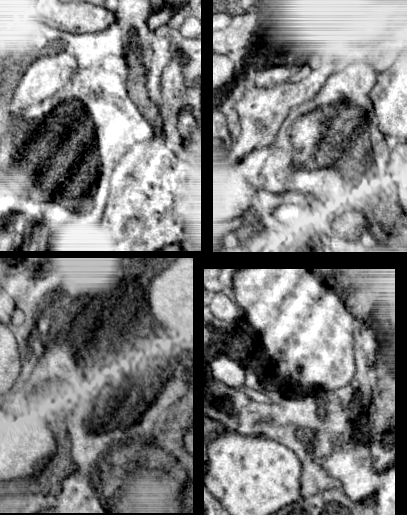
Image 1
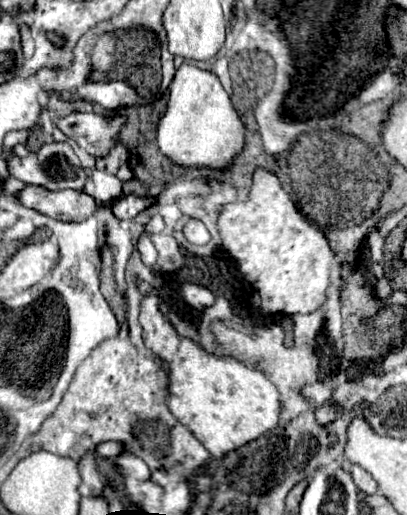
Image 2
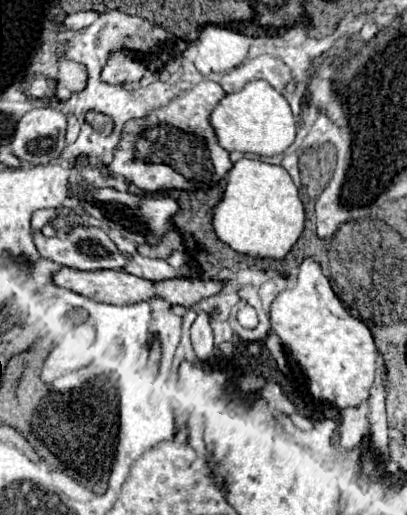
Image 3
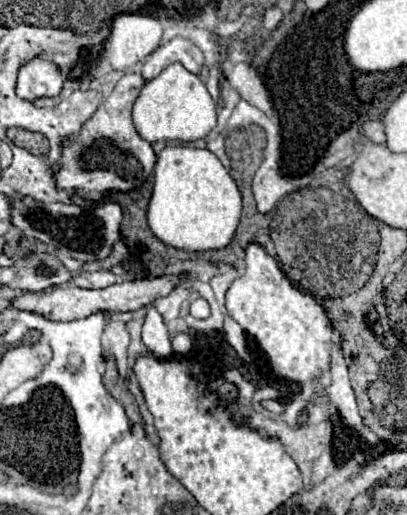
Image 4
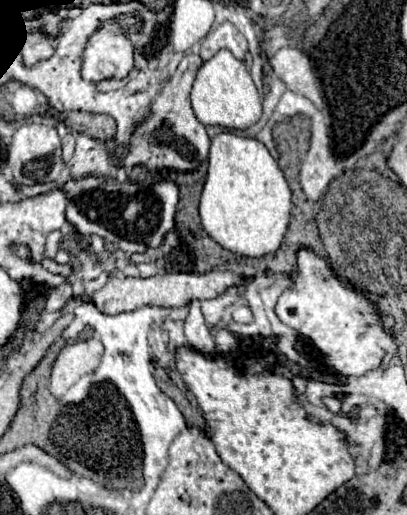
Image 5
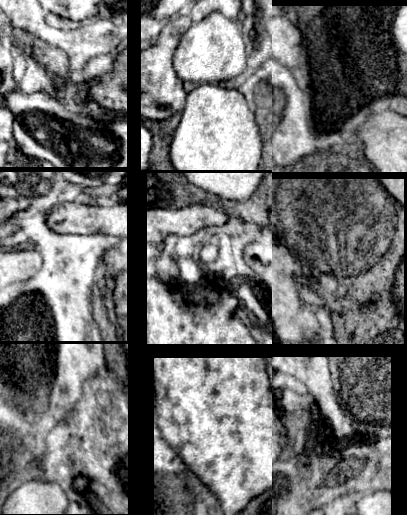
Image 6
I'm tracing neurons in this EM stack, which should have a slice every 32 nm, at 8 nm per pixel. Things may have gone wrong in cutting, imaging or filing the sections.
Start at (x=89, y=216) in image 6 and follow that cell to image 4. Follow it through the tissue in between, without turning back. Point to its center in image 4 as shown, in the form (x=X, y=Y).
(x=66, y=303)

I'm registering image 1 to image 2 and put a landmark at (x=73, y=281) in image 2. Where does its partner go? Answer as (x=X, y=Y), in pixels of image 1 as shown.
(x=96, y=89)

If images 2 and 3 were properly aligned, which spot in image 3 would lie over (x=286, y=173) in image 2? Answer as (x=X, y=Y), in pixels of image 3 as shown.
(x=329, y=259)

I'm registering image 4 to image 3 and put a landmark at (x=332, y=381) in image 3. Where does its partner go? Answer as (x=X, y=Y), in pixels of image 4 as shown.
(x=293, y=359)

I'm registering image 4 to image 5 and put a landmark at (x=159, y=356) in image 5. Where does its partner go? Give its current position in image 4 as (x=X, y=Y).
(x=113, y=360)

